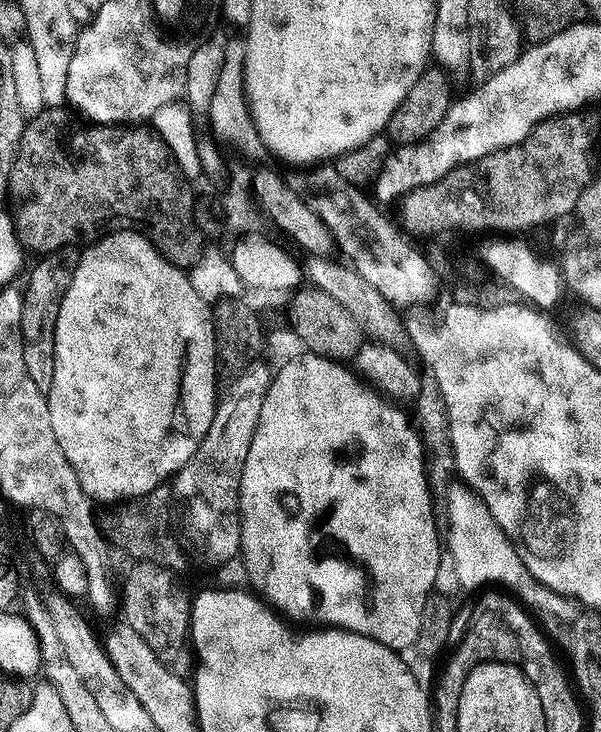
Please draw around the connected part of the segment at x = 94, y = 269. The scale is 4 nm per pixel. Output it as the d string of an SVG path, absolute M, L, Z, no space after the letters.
M110 232L89 243L81 251L78 270L74 270L70 290L66 290L66 298L62 298L62 310L58 310L58 326L54 334L54 382L46 395L50 423L54 426L54 438L58 438L62 454L66 454L66 462L74 466L74 474L78 474L78 482L87 496L96 502L101 500L104 504L112 504L115 500L131 502L157 491L161 487L159 484L164 484L167 480L169 483L182 470L182 466L186 466L186 462L194 458L204 435L210 430L210 422L218 403L216 376L218 377L218 361L212 308L202 298L198 298L194 286L190 286L190 278L185 269L170 263L141 232Z

